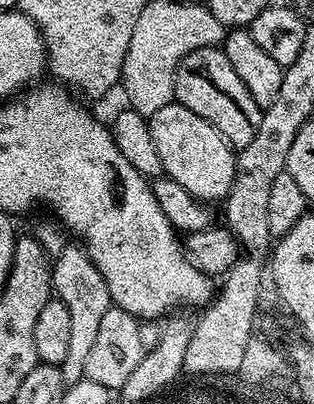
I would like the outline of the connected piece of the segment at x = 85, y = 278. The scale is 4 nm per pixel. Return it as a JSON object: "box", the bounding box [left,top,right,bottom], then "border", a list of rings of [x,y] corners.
{"box":[52,244,113,384],"border":[[[66,244],[52,262],[52,293],[60,298],[62,304],[66,304],[66,309],[70,311],[70,345],[66,360],[59,367],[65,383],[68,384],[79,382],[84,377],[86,356],[98,337],[101,321],[106,317],[108,309],[113,306],[110,288],[106,288],[102,272],[98,272],[94,260],[90,260],[83,245],[75,245]]]}

